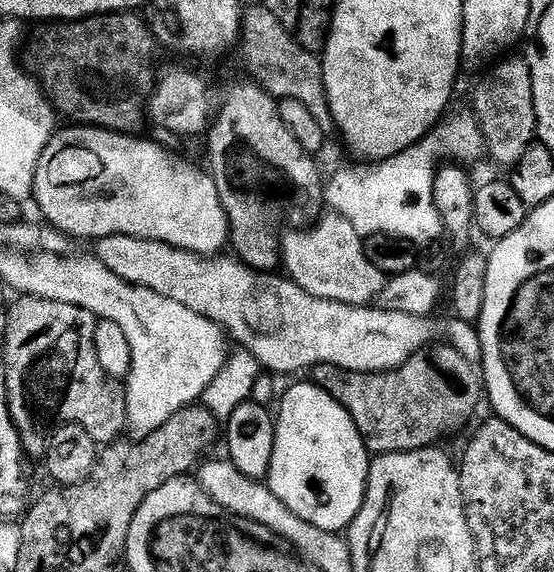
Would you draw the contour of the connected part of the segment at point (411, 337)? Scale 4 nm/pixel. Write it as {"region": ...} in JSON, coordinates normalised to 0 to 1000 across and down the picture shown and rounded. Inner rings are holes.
{"region":[[[191,411],[184,418],[168,420],[166,432],[170,451],[195,463],[195,470],[202,470],[209,484],[274,505],[289,512],[289,519],[310,519],[310,526],[325,526],[325,533],[347,540],[347,547],[375,554],[381,566],[394,570],[395,565],[430,603],[451,614],[487,652],[538,649],[549,642],[560,645],[578,635],[610,638],[630,649],[704,649],[726,636],[744,615],[791,591],[812,600],[847,635],[859,638],[870,629],[857,566],[818,551],[794,561],[783,551],[727,547],[722,542],[700,542],[688,533],[632,531],[570,519],[547,502],[536,502],[522,484],[495,481],[502,477],[468,477],[460,469],[444,465],[435,453],[413,444],[356,446],[280,418]]]}

